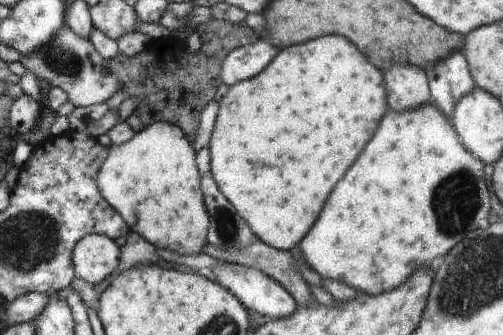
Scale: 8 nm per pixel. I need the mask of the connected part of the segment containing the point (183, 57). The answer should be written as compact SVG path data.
M219 19L208 20L197 27L200 32L202 46L199 52L190 52L186 41L179 41L175 35L160 39L152 39L150 44L146 44L146 50L138 56L129 57L125 54L118 54L114 60L109 60L108 64L114 76L118 76L122 84L122 92L126 92L127 98L136 98L136 108L134 112L125 120L130 124L130 128L135 134L142 132L143 128L154 124L154 122L169 122L175 124L184 132L184 136L193 143L198 134L198 124L200 124L200 114L208 102L214 100L214 94L220 84L220 67L222 62L232 50L241 46L254 44L259 40L258 34L246 24L246 21L230 23Z

